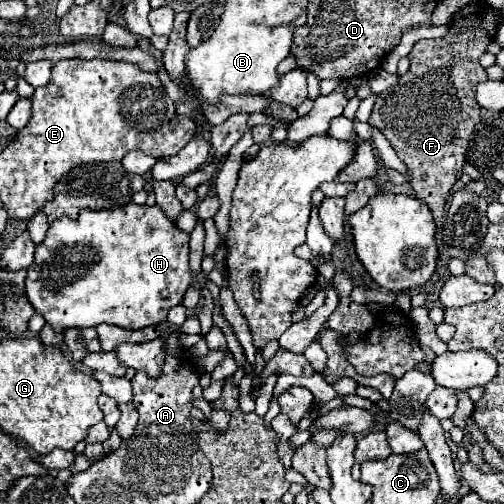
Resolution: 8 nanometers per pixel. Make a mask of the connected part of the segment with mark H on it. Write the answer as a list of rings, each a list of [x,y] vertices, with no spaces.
[[[127,203],[125,207],[115,207],[115,209],[105,209],[105,211],[85,209],[85,211],[79,211],[79,219],[61,217],[61,219],[53,221],[47,231],[45,241],[35,249],[35,261],[27,269],[25,289],[27,289],[27,299],[31,301],[35,311],[41,313],[45,317],[45,321],[57,333],[61,333],[65,327],[97,327],[101,323],[117,325],[123,329],[145,329],[149,325],[159,325],[159,323],[167,321],[169,309],[183,303],[183,297],[185,297],[191,281],[193,281],[193,275],[191,275],[191,267],[189,267],[189,235],[185,231],[181,231],[173,221],[169,221],[167,215],[157,205],[149,207],[149,205]]]

